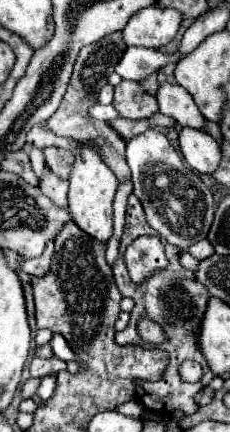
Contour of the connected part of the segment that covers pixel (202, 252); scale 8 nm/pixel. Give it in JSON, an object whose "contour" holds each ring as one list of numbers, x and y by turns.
{"contour":[[200,240,200,242,196,242,194,246,190,246,188,252,190,252,194,258,198,258,198,260,206,260,208,256,214,254,214,248,212,248,212,244,210,244,208,240]]}

